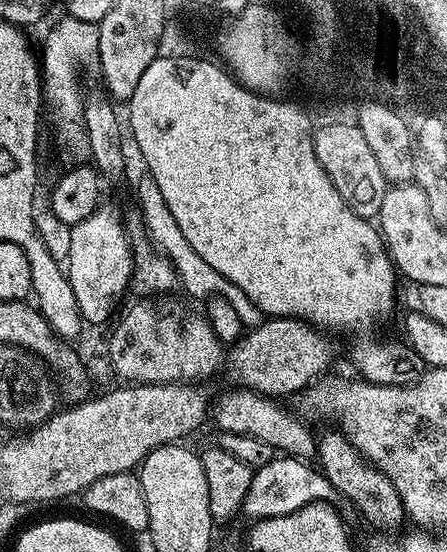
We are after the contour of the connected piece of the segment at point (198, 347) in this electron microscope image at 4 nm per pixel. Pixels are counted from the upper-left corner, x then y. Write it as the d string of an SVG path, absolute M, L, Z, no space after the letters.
M160 296L155 300L136 300L132 307L120 318L120 323L112 330L108 338L106 356L112 362L112 369L124 377L128 384L146 382L186 382L200 384L211 374L216 374L226 362L226 346L218 340L214 328L210 328L203 313L195 314L188 306L183 306L176 296Z

